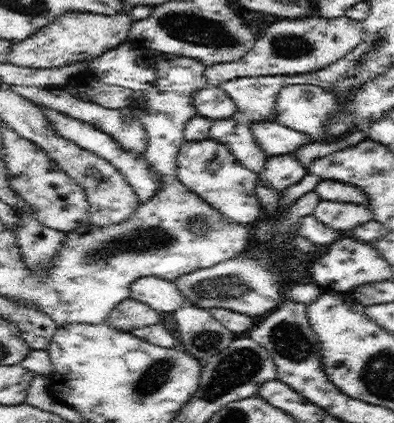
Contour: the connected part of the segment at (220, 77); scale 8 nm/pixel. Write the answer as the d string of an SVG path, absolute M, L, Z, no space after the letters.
M321 16L304 19L283 19L279 20L268 29L266 35L258 39L254 50L245 56L242 60L234 62L222 62L207 68L206 76L210 86L220 87L229 80L242 78L243 76L278 76L293 75L306 72L316 72L332 66L342 60L353 49L358 48L364 40L366 34L366 25L358 20L352 20L348 16L340 19L330 19Z

